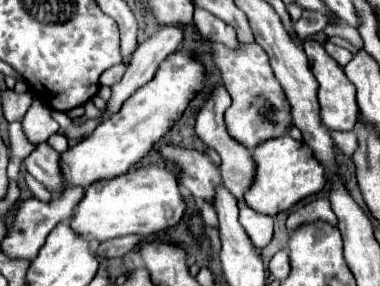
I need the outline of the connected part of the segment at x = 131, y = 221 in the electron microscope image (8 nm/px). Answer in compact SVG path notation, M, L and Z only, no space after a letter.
M139 167L133 171L127 171L123 175L117 175L113 179L101 179L95 181L93 185L89 185L85 189L83 199L77 203L77 209L73 211L71 223L69 227L87 239L95 239L95 241L107 241L107 239L115 239L115 237L123 237L123 235L151 235L157 231L163 231L167 227L173 227L181 221L183 213L185 213L185 201L179 193L177 187L177 167Z

